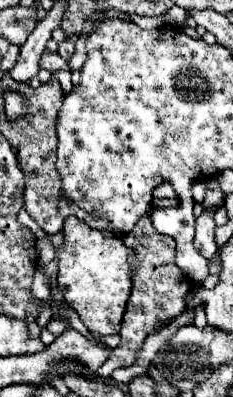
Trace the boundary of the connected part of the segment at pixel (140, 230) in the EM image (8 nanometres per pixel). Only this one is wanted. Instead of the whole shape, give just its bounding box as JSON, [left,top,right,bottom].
[97,214,193,376]

